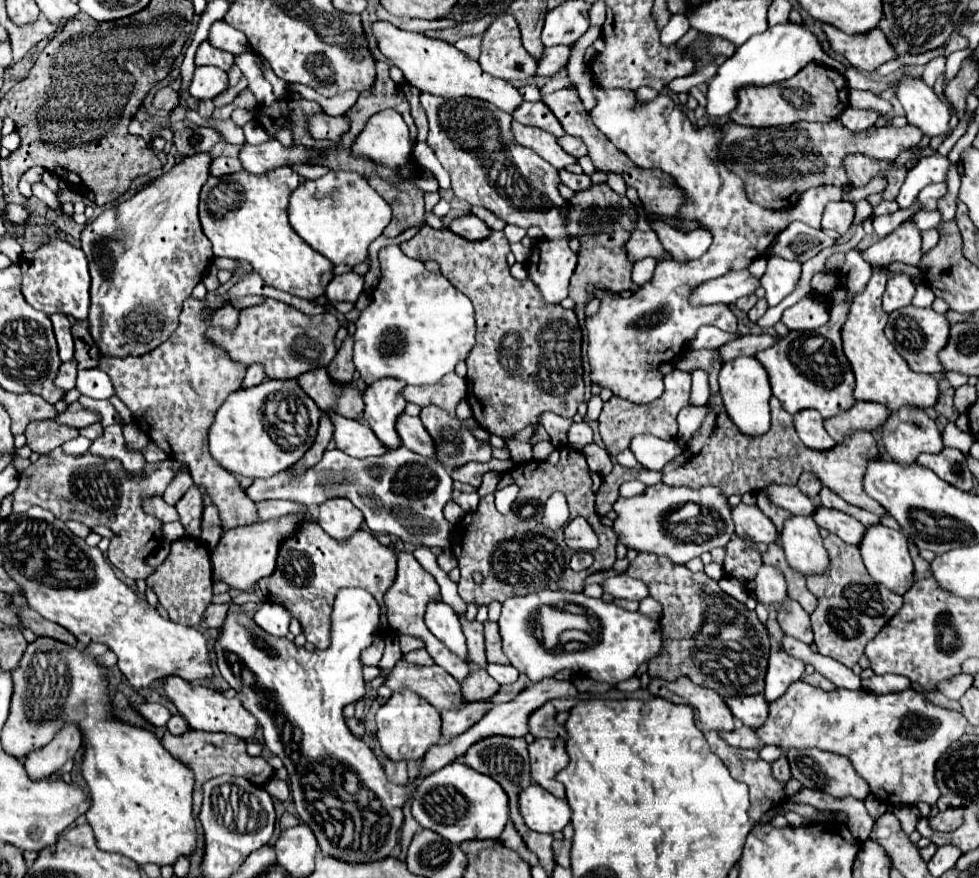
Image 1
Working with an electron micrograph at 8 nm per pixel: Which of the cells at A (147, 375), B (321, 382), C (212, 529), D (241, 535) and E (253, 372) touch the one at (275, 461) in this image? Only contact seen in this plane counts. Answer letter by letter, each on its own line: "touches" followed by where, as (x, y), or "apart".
A: touches (207, 437)
B: touches (308, 396)
C: apart
D: apart
E: touches (253, 386)

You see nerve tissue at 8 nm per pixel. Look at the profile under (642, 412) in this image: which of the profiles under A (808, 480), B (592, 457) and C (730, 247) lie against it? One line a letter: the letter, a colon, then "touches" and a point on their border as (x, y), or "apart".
A: apart
B: touches (609, 454)
C: touches (645, 403)

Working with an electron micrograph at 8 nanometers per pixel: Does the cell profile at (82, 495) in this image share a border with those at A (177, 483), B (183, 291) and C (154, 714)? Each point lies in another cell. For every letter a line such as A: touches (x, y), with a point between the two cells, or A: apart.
A: touches (171, 479)
B: apart
C: apart

